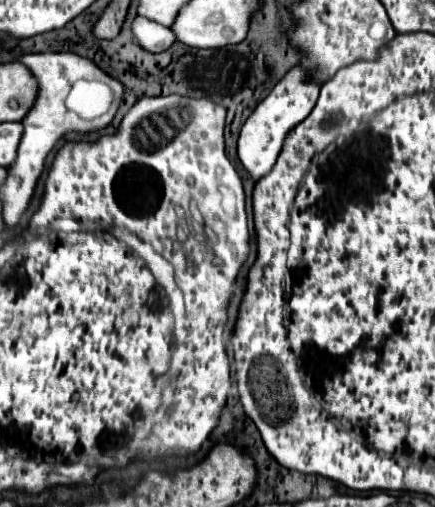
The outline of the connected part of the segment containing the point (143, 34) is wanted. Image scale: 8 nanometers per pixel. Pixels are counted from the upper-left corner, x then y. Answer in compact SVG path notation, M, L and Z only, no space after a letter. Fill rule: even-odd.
M137 16L133 20L131 32L133 32L137 44L149 52L163 52L175 42L175 36L171 34L169 28L157 24L157 22L151 22L143 16Z

